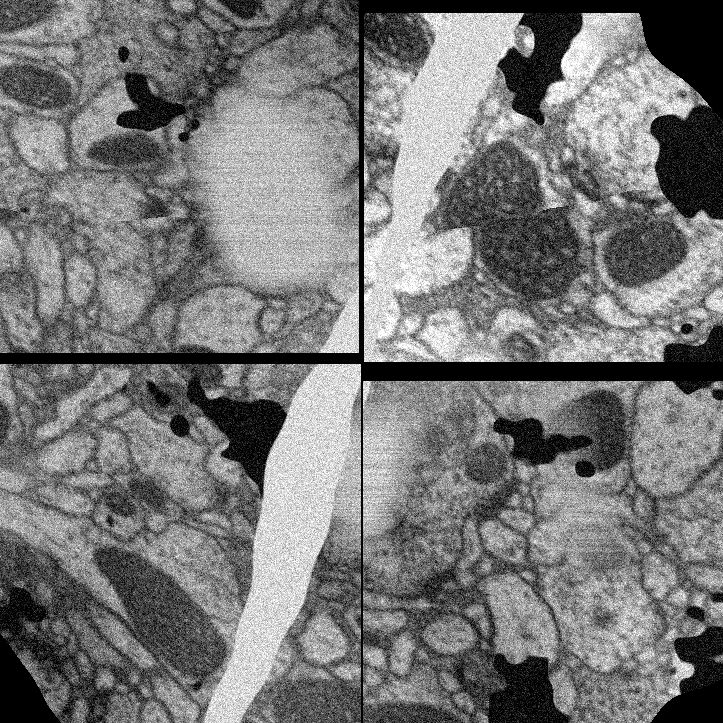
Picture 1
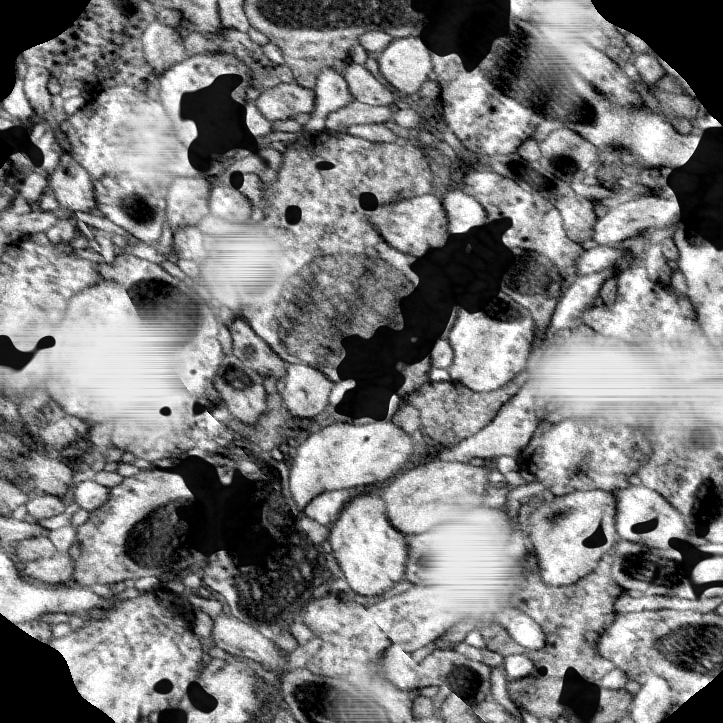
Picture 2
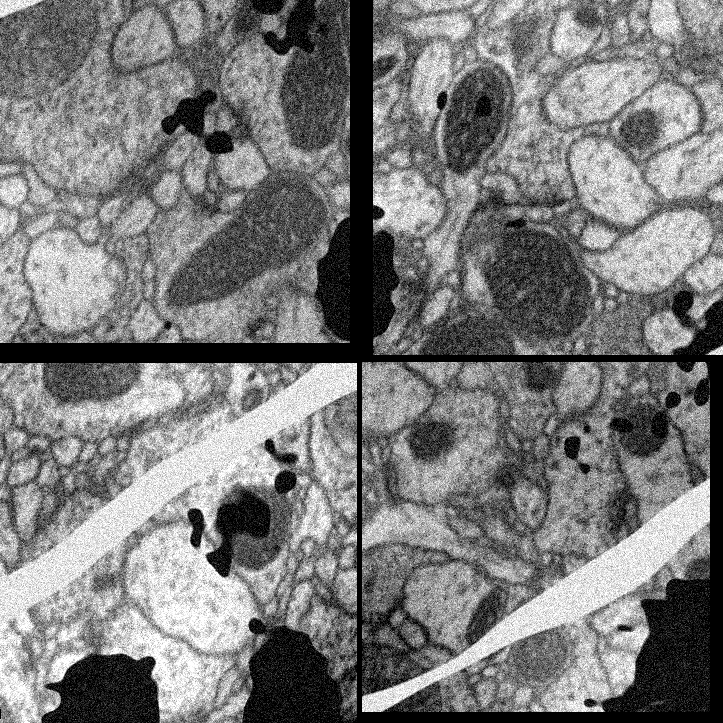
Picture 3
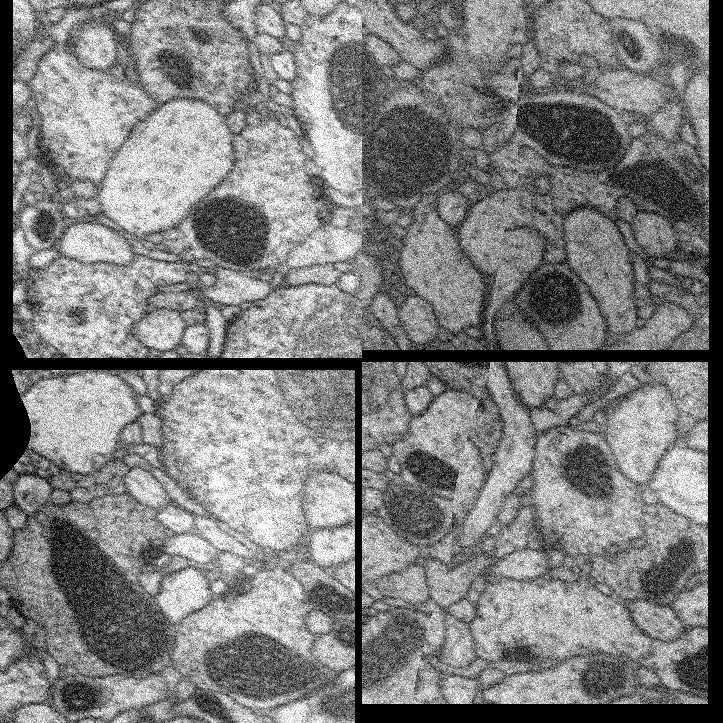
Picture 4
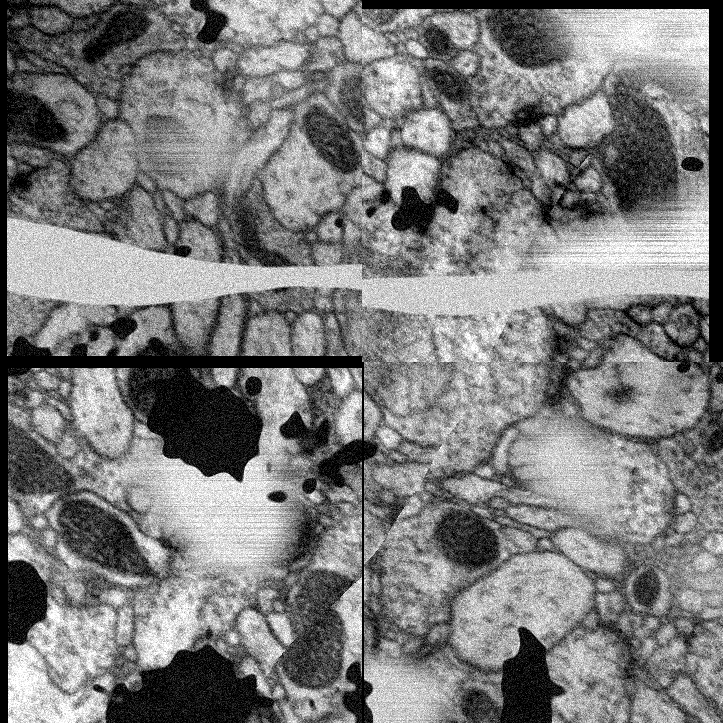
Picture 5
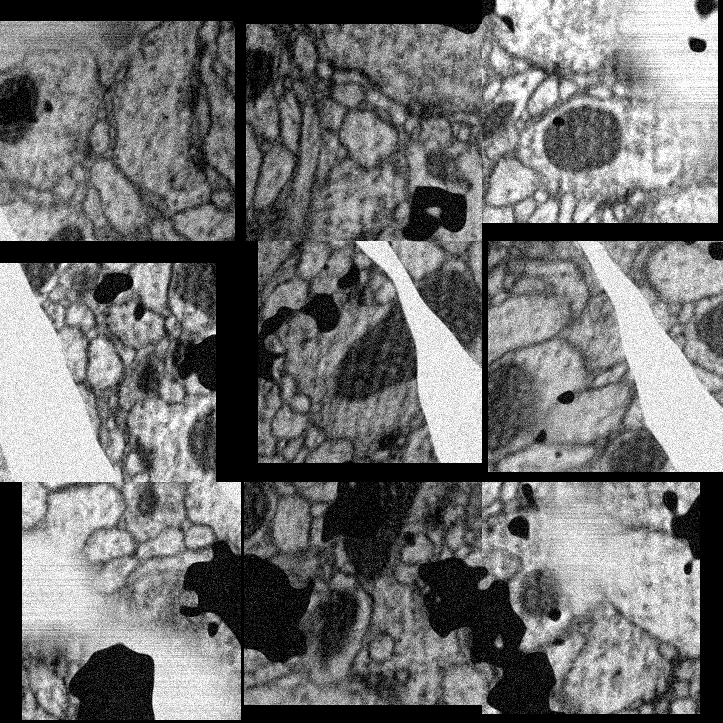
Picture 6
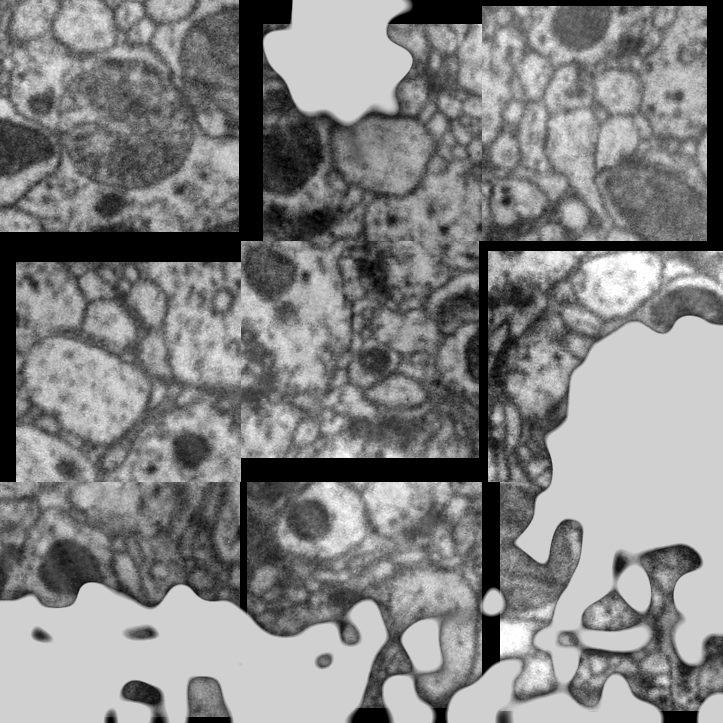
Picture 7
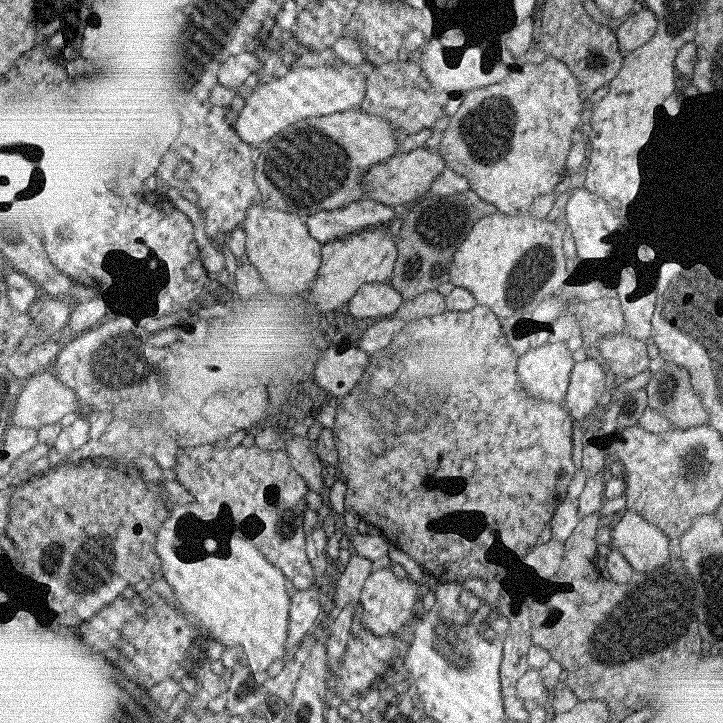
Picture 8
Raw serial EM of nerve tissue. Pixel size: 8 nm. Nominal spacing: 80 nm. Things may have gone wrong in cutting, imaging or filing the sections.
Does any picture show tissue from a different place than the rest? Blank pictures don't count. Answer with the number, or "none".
7

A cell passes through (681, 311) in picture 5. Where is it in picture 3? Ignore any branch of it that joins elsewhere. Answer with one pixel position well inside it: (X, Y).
(144, 325)

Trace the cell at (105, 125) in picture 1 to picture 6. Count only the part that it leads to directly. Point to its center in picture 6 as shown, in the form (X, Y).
(681, 274)

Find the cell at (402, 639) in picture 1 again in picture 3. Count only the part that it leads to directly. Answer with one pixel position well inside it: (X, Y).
(166, 190)

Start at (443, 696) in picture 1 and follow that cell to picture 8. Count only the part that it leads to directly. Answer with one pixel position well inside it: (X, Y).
(623, 644)

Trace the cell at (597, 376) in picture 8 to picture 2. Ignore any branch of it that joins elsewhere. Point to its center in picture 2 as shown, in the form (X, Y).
(465, 217)

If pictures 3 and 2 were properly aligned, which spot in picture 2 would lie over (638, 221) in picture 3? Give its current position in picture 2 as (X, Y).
(365, 489)

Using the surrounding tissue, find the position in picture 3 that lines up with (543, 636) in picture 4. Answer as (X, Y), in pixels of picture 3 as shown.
(606, 489)

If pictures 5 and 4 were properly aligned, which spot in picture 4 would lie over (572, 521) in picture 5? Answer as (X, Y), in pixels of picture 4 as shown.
(133, 276)

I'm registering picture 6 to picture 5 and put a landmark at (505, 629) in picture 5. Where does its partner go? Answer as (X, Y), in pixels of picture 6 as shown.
(633, 581)

